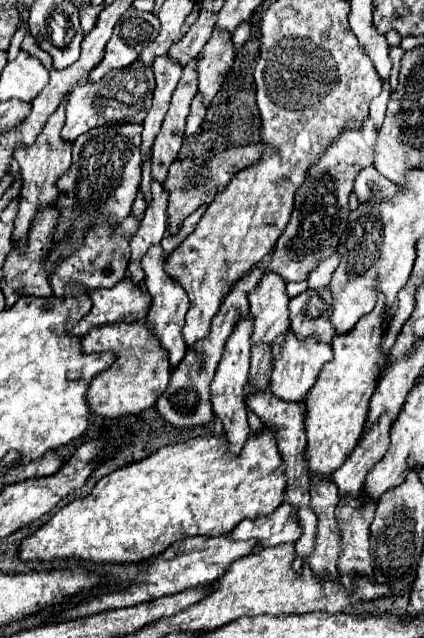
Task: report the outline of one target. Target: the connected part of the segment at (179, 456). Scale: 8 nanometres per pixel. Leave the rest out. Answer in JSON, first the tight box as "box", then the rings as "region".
{"box":[18,429,284,565],"region":[[[268,429],[260,437],[248,437],[240,457],[224,453],[224,437],[198,437],[188,443],[166,445],[156,453],[116,469],[102,477],[90,495],[66,503],[36,533],[22,539],[18,555],[22,561],[78,559],[96,565],[104,563],[138,563],[162,553],[170,543],[194,535],[220,537],[230,533],[242,519],[256,519],[272,513],[284,501],[284,467],[276,453],[276,441]]]}

